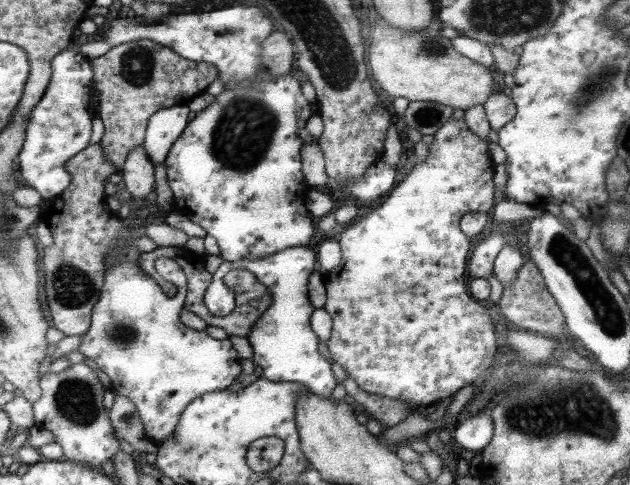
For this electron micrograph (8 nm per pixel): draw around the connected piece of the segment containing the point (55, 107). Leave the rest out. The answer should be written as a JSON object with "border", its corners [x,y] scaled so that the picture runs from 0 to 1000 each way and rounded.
{"border":[[[124,97],[105,99],[83,126],[83,169],[71,200],[51,229],[41,258],[40,299],[29,326],[29,361],[35,361],[44,384],[54,388],[65,406],[76,414],[95,402],[111,381],[113,363],[105,342],[121,320],[141,303],[146,278],[148,223],[143,216],[149,198],[146,124],[133,115]]]}

